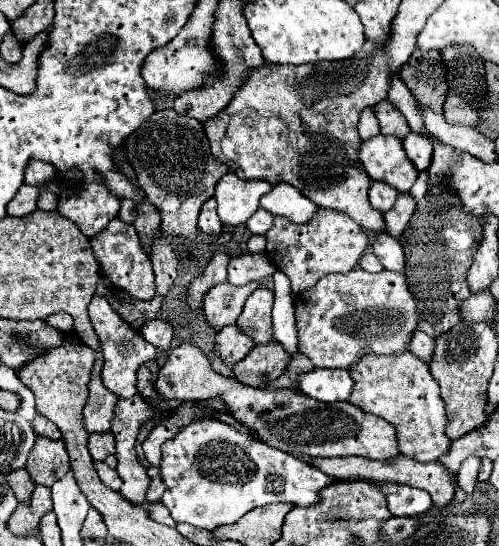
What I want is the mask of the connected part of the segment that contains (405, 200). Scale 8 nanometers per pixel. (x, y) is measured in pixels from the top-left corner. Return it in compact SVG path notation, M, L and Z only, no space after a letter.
M409 192L399 194L397 204L393 204L393 208L389 212L385 212L385 222L387 222L387 234L391 234L393 238L399 238L401 232L405 230L409 218L415 212L415 200L413 196L409 196Z

